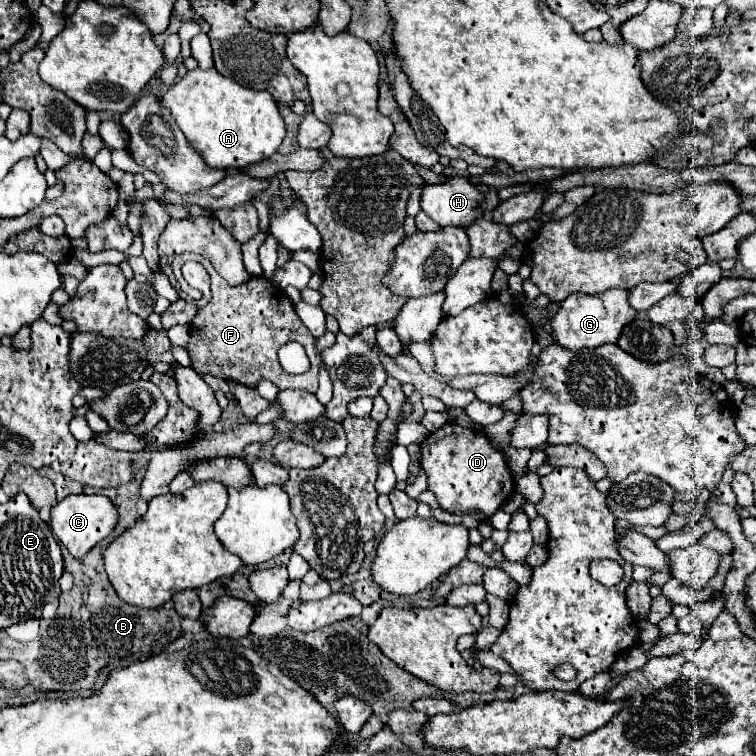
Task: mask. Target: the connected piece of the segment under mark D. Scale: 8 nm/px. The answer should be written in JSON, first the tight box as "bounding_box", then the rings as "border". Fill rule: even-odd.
{"bounding_box":[421,422,515,516],"border":[[[447,422],[427,436],[421,444],[421,466],[427,474],[429,490],[435,494],[439,506],[449,512],[477,508],[487,516],[493,516],[515,492],[515,480],[505,456],[493,448],[483,432],[459,426],[455,422]]]}

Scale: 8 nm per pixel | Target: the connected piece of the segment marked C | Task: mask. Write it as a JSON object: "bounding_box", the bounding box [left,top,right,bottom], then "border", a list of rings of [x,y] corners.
{"bounding_box":[51,494,119,556],"border":[[[71,494],[51,508],[51,528],[57,540],[71,552],[71,556],[85,556],[95,544],[107,538],[119,522],[115,504],[103,494]]]}

